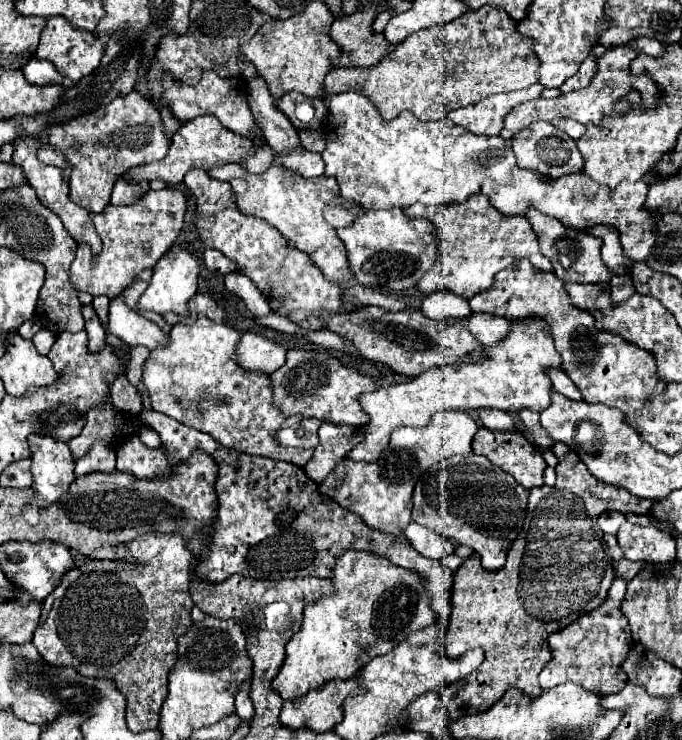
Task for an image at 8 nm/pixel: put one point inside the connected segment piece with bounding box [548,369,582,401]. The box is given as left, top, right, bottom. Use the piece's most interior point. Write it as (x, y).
(563, 384)

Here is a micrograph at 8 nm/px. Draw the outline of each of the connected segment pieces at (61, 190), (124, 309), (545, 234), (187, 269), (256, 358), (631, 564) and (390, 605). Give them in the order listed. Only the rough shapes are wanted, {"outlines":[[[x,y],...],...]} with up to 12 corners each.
{"outlines":[[[40,137],[16,139],[22,167],[40,203],[92,251],[102,241],[88,211],[68,197],[60,167],[38,161]],[[122,295],[110,303],[106,331],[130,347],[166,347],[166,335],[154,321],[132,311]],[[536,211],[526,219],[560,281],[608,283],[600,239]],[[192,247],[170,249],[138,307],[186,315],[200,263]],[[242,335],[236,355],[244,369],[274,373],[286,361],[280,343]],[[620,559],[616,573],[626,581],[640,573],[640,561]],[[346,551],[272,687],[304,697],[434,623],[418,573]]]}

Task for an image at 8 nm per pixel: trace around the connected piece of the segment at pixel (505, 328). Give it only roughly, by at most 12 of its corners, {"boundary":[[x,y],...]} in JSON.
{"boundary":[[472,313],[468,331],[482,345],[500,343],[512,323],[488,313]]}

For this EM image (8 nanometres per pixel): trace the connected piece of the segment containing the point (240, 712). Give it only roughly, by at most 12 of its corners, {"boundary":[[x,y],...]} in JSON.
{"boundary":[[250,683],[236,695],[236,715],[252,723],[254,705],[248,697]]}

